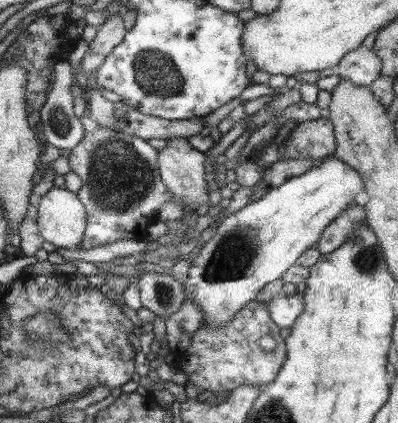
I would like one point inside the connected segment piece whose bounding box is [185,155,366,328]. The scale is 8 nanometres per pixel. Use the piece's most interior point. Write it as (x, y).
(258, 244)

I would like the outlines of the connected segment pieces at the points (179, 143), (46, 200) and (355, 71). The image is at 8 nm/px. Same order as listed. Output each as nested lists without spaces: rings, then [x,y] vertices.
[[[175,136],[169,138],[169,143],[159,151],[158,164],[161,179],[170,191],[176,203],[182,203],[182,207],[187,211],[201,211],[209,207],[210,198],[208,182],[204,179],[206,170],[204,169],[205,153],[200,152],[189,144],[187,138]]]
[[[52,188],[40,201],[37,226],[45,242],[57,248],[80,249],[87,226],[86,208],[77,198],[77,193],[66,188]]]
[[[364,45],[351,50],[340,60],[335,73],[343,80],[349,80],[356,86],[370,87],[381,76],[382,61],[373,49]]]

